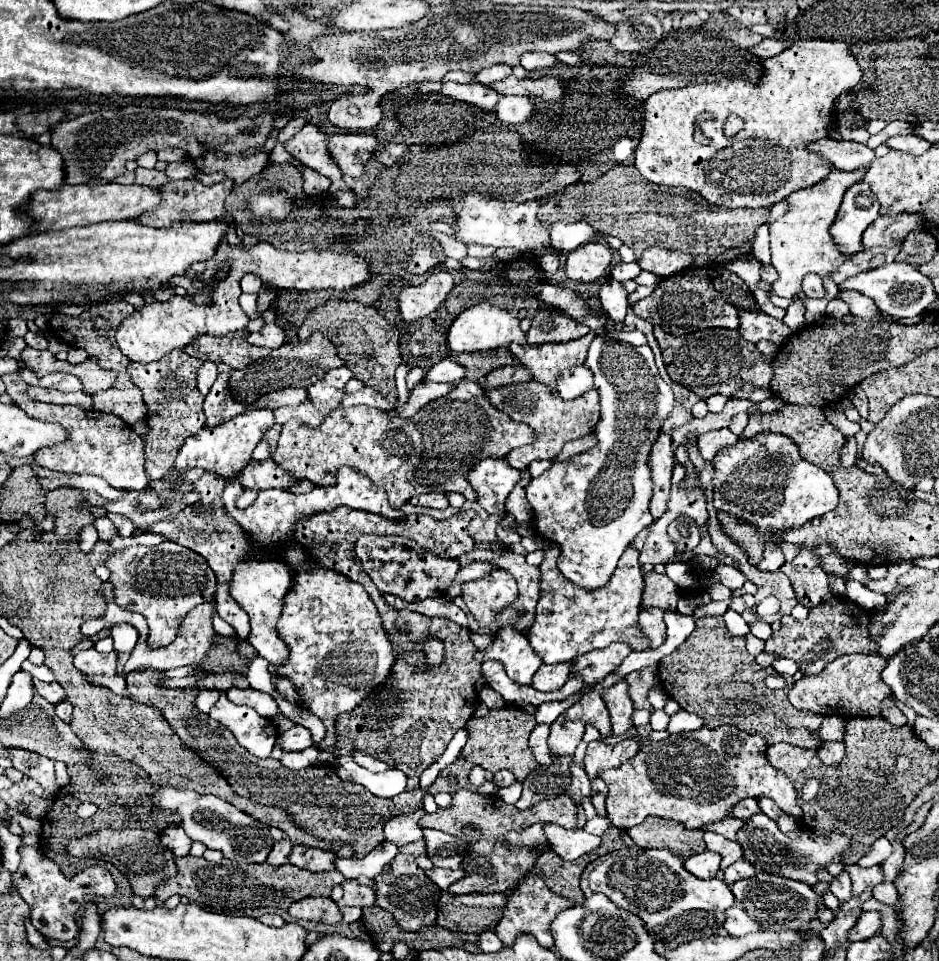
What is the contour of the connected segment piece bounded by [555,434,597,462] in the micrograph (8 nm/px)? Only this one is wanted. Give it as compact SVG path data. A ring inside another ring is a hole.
M587 434L583 438L577 438L577 440L571 440L563 446L561 454L555 458L555 462L561 462L561 460L567 460L569 456L575 456L575 454L581 454L581 452L587 452L591 450L593 446L597 444L597 438L593 434Z

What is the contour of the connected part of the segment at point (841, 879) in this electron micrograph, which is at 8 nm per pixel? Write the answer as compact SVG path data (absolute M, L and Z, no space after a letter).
M841 870L841 874L829 882L829 890L835 894L840 903L843 903L851 899L851 885L849 872Z

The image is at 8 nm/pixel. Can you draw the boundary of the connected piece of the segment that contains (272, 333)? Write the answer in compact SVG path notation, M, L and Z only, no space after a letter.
M267 310L263 314L265 318L265 326L257 332L257 334L249 334L245 340L253 346L267 346L267 348L279 348L287 342L285 332L275 324L275 314L271 310Z

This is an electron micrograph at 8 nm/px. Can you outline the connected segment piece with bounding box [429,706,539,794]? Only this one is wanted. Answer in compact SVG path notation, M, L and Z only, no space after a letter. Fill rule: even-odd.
M507 706L505 710L489 710L485 716L473 716L469 718L465 730L469 734L467 738L467 744L465 748L461 750L457 762L450 764L435 780L435 784L429 788L431 794L437 794L437 792L449 792L453 794L455 790L459 788L465 788L465 790L471 790L471 792L477 792L477 794L493 794L493 784L489 780L485 780L481 786L473 786L469 782L469 770L473 766L481 766L485 768L487 772L499 772L499 770L509 770L515 774L515 778L519 782L523 782L533 770L539 768L531 748L529 748L529 734L533 732L533 728L537 726L535 722L535 716L533 714L525 714L521 708L513 708L513 706ZM450 772L454 773L455 782L449 780Z

